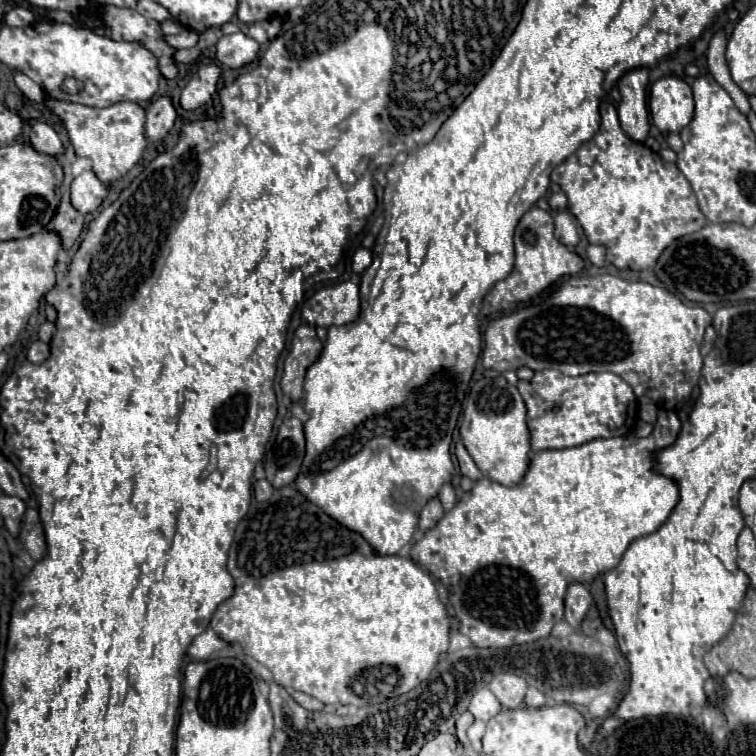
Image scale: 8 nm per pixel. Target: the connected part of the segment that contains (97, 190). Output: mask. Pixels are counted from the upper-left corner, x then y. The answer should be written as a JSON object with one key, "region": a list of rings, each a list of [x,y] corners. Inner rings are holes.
{"region":[[[91,170],[79,174],[71,182],[71,206],[81,214],[95,212],[105,196],[107,196],[107,186],[99,182],[99,178],[91,174]]]}

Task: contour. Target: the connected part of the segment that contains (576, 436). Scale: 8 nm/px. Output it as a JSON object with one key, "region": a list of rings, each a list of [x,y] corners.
{"region":[[[541,370],[529,382],[519,380],[519,394],[527,406],[527,426],[531,450],[569,448],[595,438],[613,438],[633,432],[637,420],[637,398],[633,388],[613,372],[589,372],[583,376],[565,376],[559,370]]]}

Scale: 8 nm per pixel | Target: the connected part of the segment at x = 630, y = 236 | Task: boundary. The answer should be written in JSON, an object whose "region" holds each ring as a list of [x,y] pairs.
{"region":[[[601,102],[599,112],[599,132],[559,164],[551,172],[551,180],[561,186],[587,240],[607,246],[607,262],[617,268],[647,270],[675,238],[701,230],[707,218],[697,206],[691,184],[675,164],[664,162],[645,144],[627,138],[611,102]]]}

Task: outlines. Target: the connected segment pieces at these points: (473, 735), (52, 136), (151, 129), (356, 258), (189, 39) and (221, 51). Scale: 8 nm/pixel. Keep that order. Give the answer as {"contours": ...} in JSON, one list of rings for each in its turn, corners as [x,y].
{"contours":[[[[475,720],[475,724],[467,730],[467,736],[471,740],[471,746],[477,752],[481,752],[481,738],[483,738],[483,734],[485,734],[485,724],[481,720]]],[[[37,122],[33,128],[31,128],[31,134],[29,134],[29,140],[31,140],[31,146],[41,152],[41,154],[47,154],[47,156],[61,156],[65,152],[63,148],[63,142],[59,140],[57,132],[49,126],[49,124],[41,124]]],[[[167,96],[153,102],[147,108],[147,124],[145,124],[147,140],[151,140],[151,142],[163,140],[167,136],[167,132],[171,130],[173,122],[175,122],[175,116],[177,116],[175,108],[173,108],[173,104]]],[[[359,248],[355,254],[353,254],[353,272],[361,274],[373,259],[373,253],[367,248]]],[[[183,30],[177,36],[167,36],[167,42],[173,48],[193,48],[197,44],[197,40],[199,40],[199,34],[191,32],[191,30]]],[[[243,32],[221,36],[215,46],[215,60],[221,64],[221,68],[237,70],[253,62],[257,54],[259,54],[259,44]]]]}

